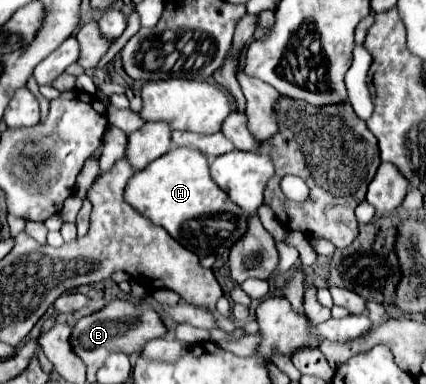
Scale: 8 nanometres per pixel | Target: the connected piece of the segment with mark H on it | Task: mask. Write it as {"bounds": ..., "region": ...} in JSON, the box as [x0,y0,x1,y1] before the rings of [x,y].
{"bounds":[123,147,247,257],"region":[[[173,147],[135,173],[123,193],[125,201],[153,225],[163,227],[175,241],[195,255],[223,257],[247,231],[247,215],[209,177],[207,157],[193,147]]]}

